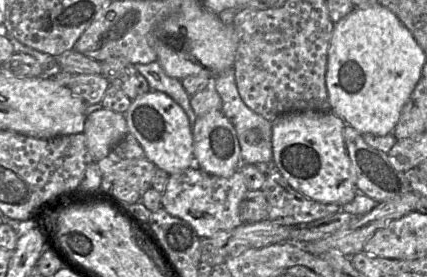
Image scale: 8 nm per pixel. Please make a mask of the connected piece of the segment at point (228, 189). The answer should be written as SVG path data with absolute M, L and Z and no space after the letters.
M194 165L170 175L162 193L161 204L170 215L188 222L200 238L208 238L218 231L231 230L243 224L239 206L247 191L239 169L231 177L223 178Z

